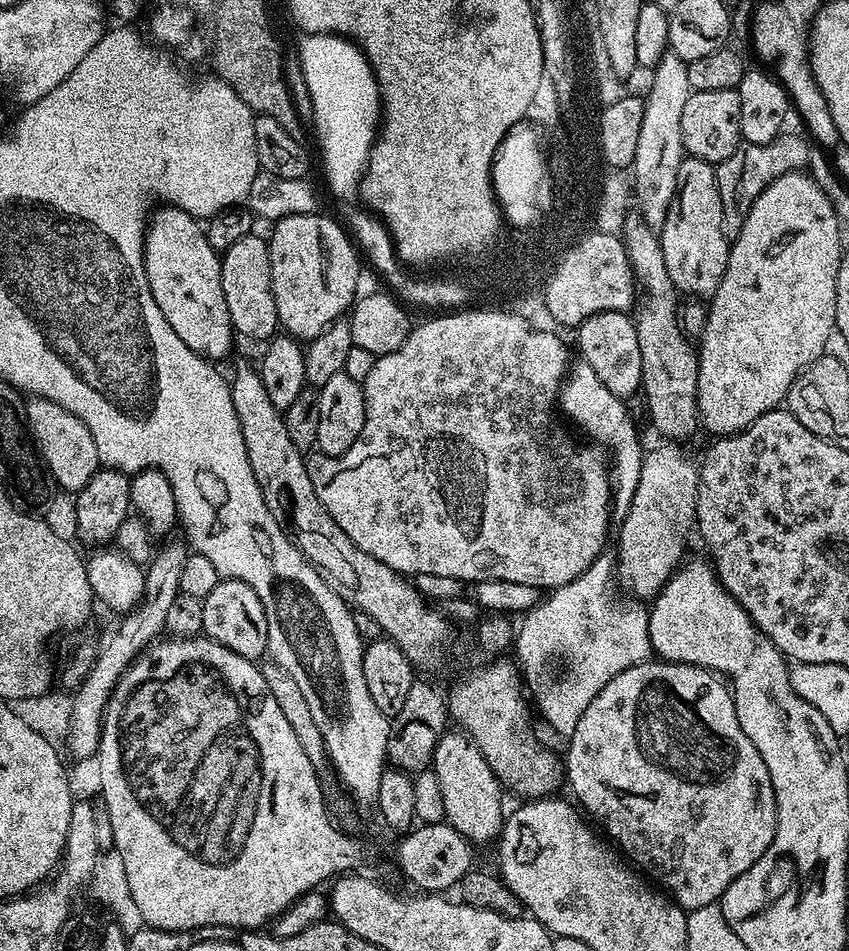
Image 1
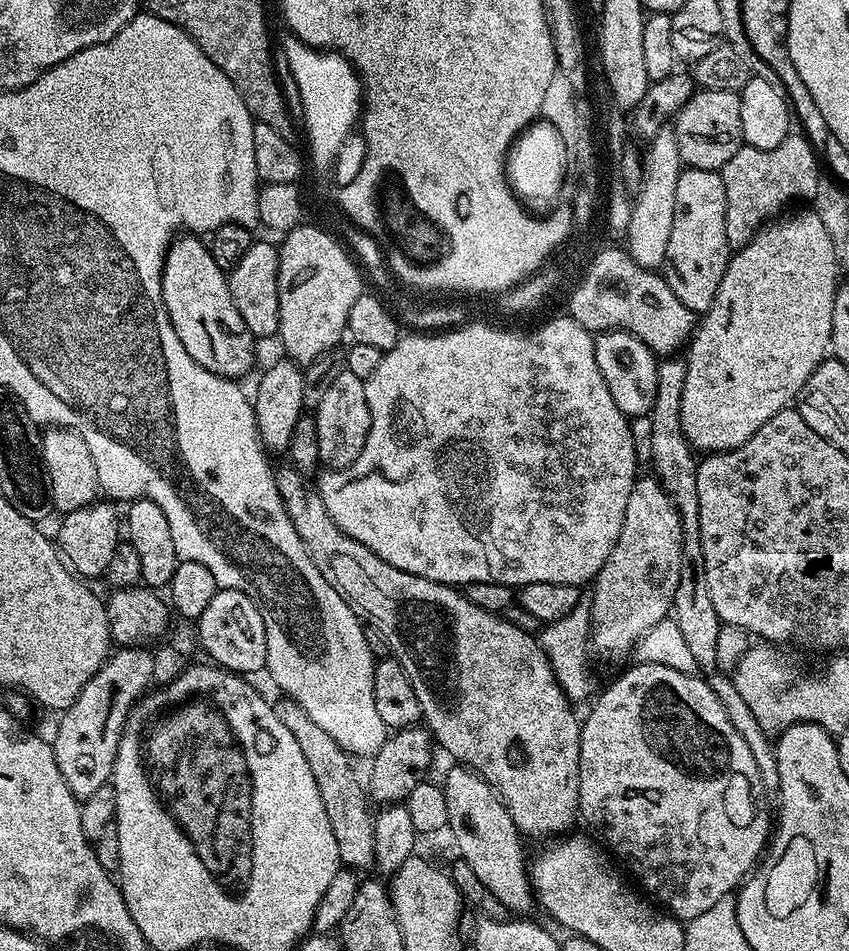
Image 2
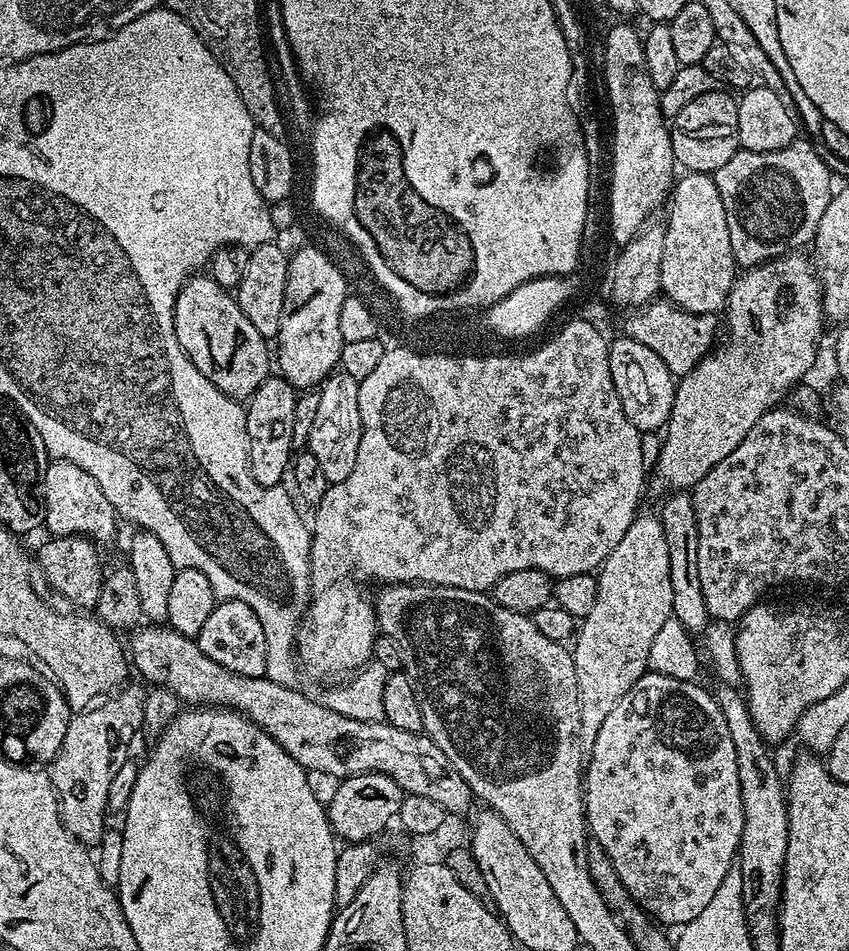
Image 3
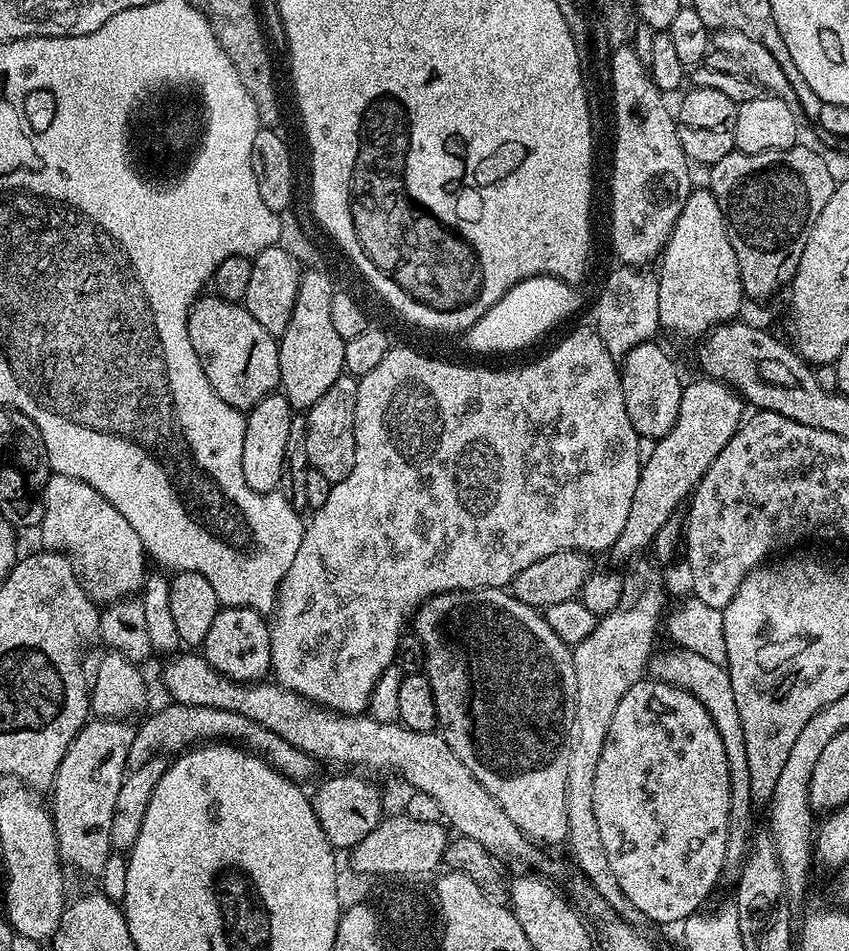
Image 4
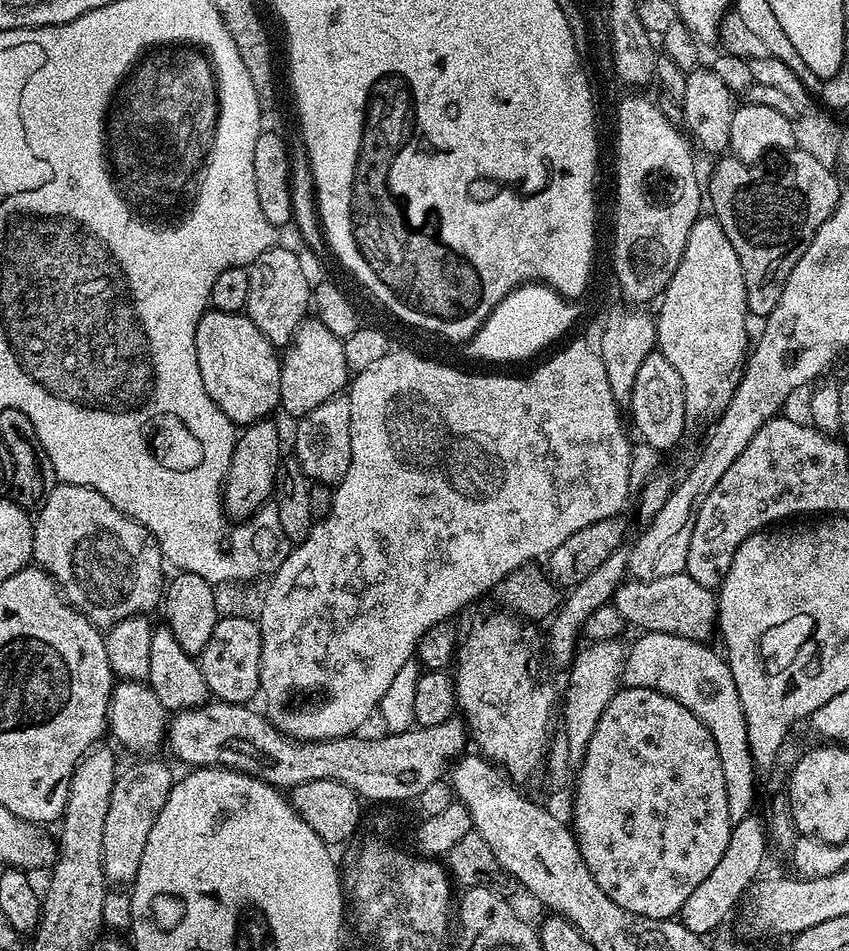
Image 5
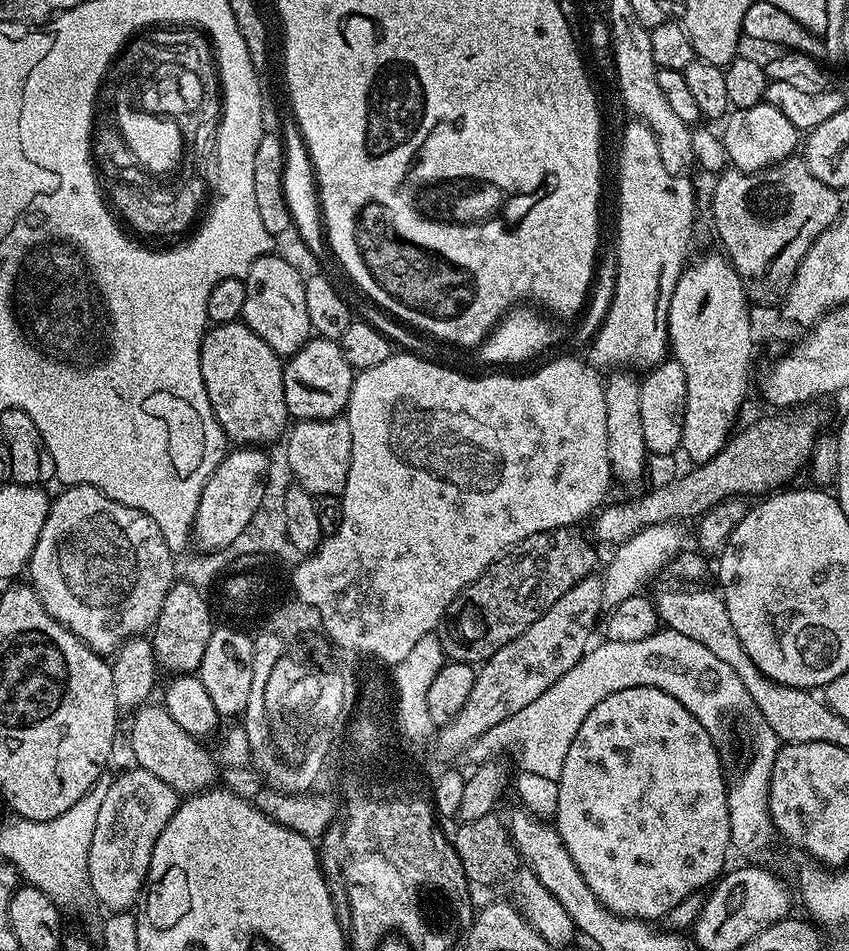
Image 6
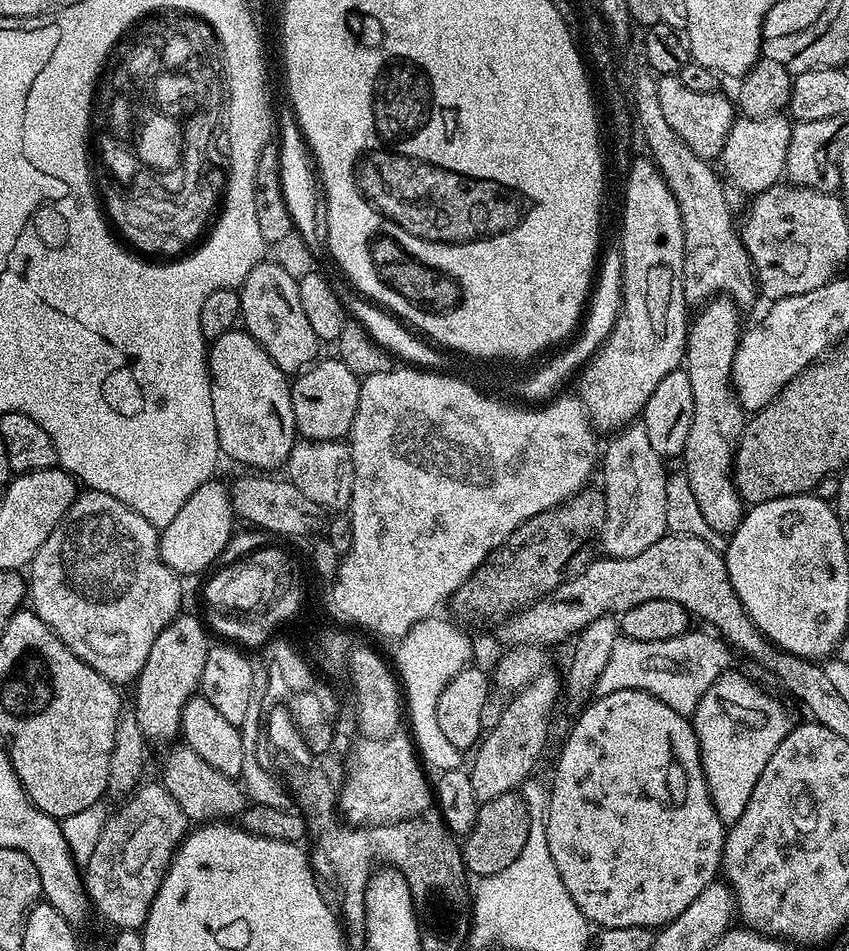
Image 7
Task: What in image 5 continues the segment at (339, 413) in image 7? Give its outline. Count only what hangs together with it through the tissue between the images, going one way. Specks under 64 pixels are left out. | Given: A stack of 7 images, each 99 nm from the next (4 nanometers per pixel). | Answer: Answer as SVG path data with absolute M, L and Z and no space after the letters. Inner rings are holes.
M305 318L298 326L292 343L283 349L280 361L280 408L293 418L305 416L330 398L341 395L349 383L344 341L330 334L327 326L315 318Z

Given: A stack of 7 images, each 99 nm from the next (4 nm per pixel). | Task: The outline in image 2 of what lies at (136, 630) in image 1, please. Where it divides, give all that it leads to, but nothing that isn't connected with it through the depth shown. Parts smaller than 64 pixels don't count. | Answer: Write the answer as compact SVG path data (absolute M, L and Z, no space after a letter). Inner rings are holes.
M117 647L92 675L90 682L82 686L72 705L59 713L57 736L50 741L52 753L58 762L58 770L62 770L62 778L66 778L66 786L70 786L81 802L88 796L96 796L99 788L111 781L128 711L145 695L152 676L157 675L153 653L144 648L147 647Z

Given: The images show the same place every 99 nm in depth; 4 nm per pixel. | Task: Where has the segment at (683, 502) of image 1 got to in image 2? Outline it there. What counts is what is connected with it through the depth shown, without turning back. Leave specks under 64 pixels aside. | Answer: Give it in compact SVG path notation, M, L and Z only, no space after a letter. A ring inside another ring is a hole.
M641 475L636 481L634 490L630 490L630 499L626 502L626 518L622 522L622 534L614 542L614 550L610 550L610 558L602 566L602 570L596 575L592 588L592 604L590 603L590 648L593 653L600 656L620 656L623 652L631 653L636 643L646 635L658 622L669 619L672 610L674 590L678 590L678 570L682 570L682 526L678 518L678 510L674 502L666 494L666 490L656 479L655 475Z

